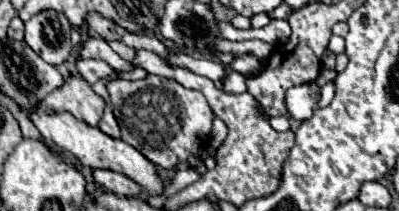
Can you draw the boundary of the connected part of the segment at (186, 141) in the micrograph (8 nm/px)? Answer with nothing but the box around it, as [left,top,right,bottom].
[107,76,213,174]

